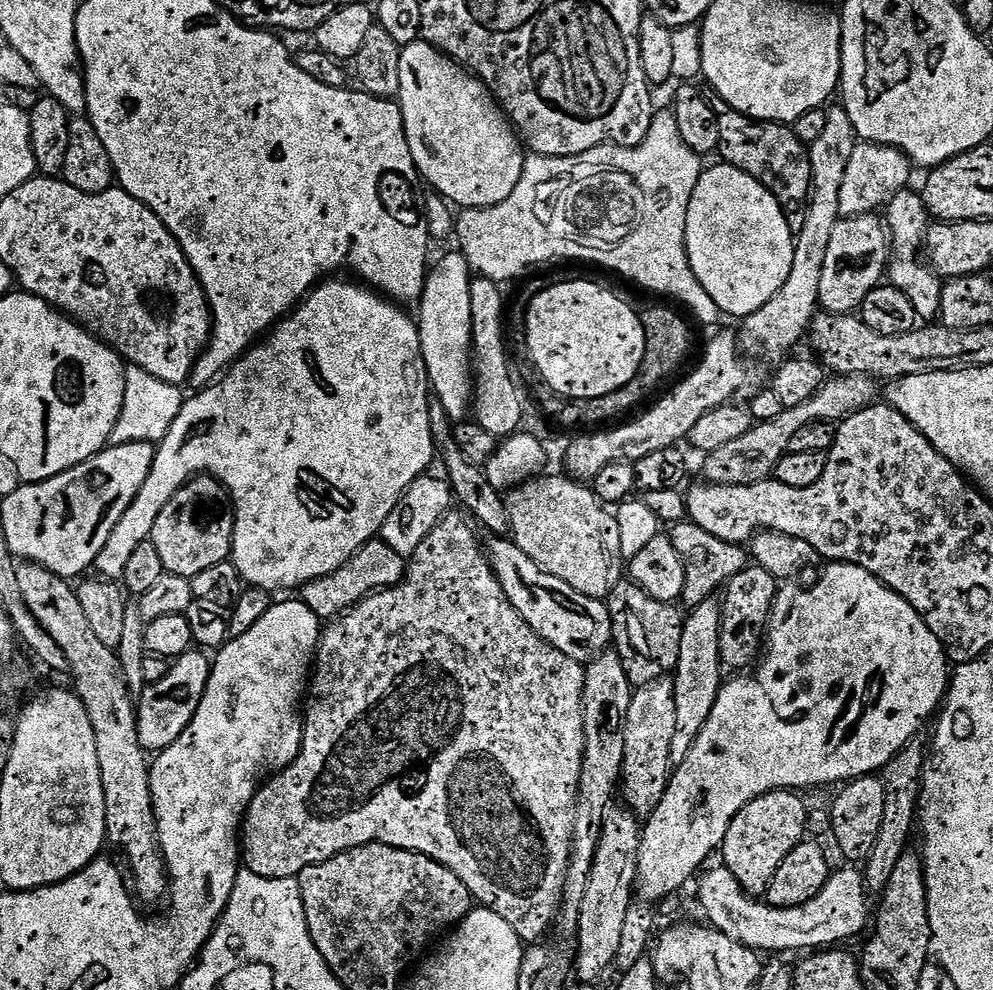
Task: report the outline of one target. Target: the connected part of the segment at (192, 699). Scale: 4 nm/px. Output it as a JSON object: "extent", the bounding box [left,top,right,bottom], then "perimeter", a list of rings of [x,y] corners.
{"extent":[136,650,212,753],"perimeter":[[[200,650],[187,652],[169,667],[166,678],[162,678],[162,682],[149,684],[139,693],[141,696],[140,700],[138,696],[138,707],[136,708],[138,738],[149,753],[163,752],[182,735],[186,726],[190,726],[202,702],[202,694],[206,694],[208,676],[212,673],[209,657],[204,656],[207,655]]]}

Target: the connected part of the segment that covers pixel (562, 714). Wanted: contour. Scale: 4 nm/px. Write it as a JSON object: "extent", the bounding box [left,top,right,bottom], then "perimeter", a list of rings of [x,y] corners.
{"extent":[242,511,585,946],"perimeter":[[[449,511],[447,516],[440,519],[438,526],[434,526],[434,530],[430,530],[430,534],[426,534],[422,546],[418,546],[418,550],[414,550],[414,554],[408,560],[408,572],[404,575],[403,582],[395,584],[393,588],[381,588],[380,591],[368,595],[365,600],[359,600],[349,612],[345,612],[343,616],[336,617],[335,620],[331,621],[323,629],[320,646],[316,649],[314,671],[310,677],[310,687],[306,692],[307,711],[302,716],[304,737],[302,738],[300,753],[292,765],[284,769],[283,772],[273,775],[271,779],[257,787],[256,796],[250,802],[248,815],[245,816],[242,825],[242,864],[247,871],[258,874],[262,878],[290,880],[299,877],[300,872],[306,870],[306,866],[314,866],[315,864],[326,862],[340,852],[357,848],[363,844],[389,844],[395,848],[429,856],[434,862],[438,862],[442,866],[449,868],[454,874],[458,874],[458,878],[462,878],[466,890],[470,890],[473,901],[479,907],[494,910],[494,914],[499,914],[505,922],[510,922],[510,926],[514,926],[514,934],[518,934],[518,938],[523,940],[525,945],[531,946],[545,939],[544,935],[551,930],[552,923],[555,922],[556,915],[560,912],[560,904],[563,905],[565,903],[564,883],[568,877],[568,863],[572,854],[576,799],[580,793],[582,762],[584,761],[585,665],[580,664],[574,658],[566,658],[566,654],[562,654],[562,650],[554,650],[554,646],[550,646],[550,642],[546,642],[538,634],[534,634],[534,630],[530,630],[530,626],[522,618],[522,614],[518,614],[518,610],[514,610],[514,606],[510,606],[510,598],[506,598],[506,590],[502,590],[502,586],[492,569],[492,563],[488,561],[485,545],[482,543],[482,540],[480,544],[475,531],[477,532],[477,529],[474,527],[473,521],[463,511]]]}

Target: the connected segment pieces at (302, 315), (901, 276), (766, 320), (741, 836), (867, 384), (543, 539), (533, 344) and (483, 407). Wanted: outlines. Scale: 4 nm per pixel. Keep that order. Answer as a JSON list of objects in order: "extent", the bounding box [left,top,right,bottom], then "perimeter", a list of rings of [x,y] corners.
[{"extent":[94,278,437,594],"perimeter":[[[328,278],[316,285],[279,324],[271,329],[255,346],[248,349],[231,368],[221,375],[220,379],[207,385],[197,396],[189,395],[184,401],[178,418],[174,418],[174,426],[159,441],[154,466],[150,466],[150,474],[146,474],[146,482],[142,482],[142,490],[130,502],[126,514],[118,518],[118,526],[110,534],[110,542],[102,546],[102,554],[98,554],[94,568],[103,579],[119,581],[124,575],[126,566],[136,547],[149,539],[154,530],[154,522],[158,522],[158,514],[162,514],[162,506],[174,498],[178,490],[187,484],[193,476],[207,474],[219,480],[232,494],[232,507],[236,509],[236,525],[234,526],[234,542],[232,543],[231,561],[236,565],[238,574],[242,574],[245,585],[261,588],[273,594],[284,592],[287,588],[299,590],[306,582],[314,582],[314,578],[322,578],[334,570],[338,570],[366,542],[377,539],[386,522],[390,518],[390,510],[398,506],[402,494],[419,476],[425,475],[432,464],[432,456],[437,455],[436,443],[432,440],[430,430],[430,414],[428,398],[430,385],[426,362],[422,358],[420,330],[415,319],[407,316],[401,305],[391,301],[387,296],[365,286],[363,283],[351,284],[348,280]]]},{"extent":[886,190,944,322],"perimeter":[[[905,190],[896,193],[886,205],[886,228],[890,233],[890,259],[886,269],[887,279],[891,287],[906,294],[914,306],[917,317],[924,322],[932,322],[940,315],[942,306],[942,290],[944,284],[941,277],[931,272],[926,265],[920,261],[920,248],[925,247],[930,217],[924,209],[924,198],[919,191]]]},{"extent":[738,106,858,362],"perimeter":[[[842,106],[827,109],[826,127],[818,142],[810,146],[808,157],[812,163],[812,192],[808,195],[808,206],[804,210],[804,220],[798,226],[794,239],[794,266],[790,266],[790,274],[786,282],[782,282],[782,290],[762,306],[762,310],[754,310],[754,314],[743,317],[741,328],[738,328],[738,343],[745,353],[752,356],[765,356],[768,360],[780,362],[789,355],[788,352],[800,339],[805,339],[806,333],[811,329],[812,320],[820,308],[820,287],[822,286],[822,265],[826,262],[826,249],[830,246],[830,237],[834,235],[834,226],[841,220],[838,206],[838,193],[842,190],[842,182],[846,175],[846,165],[850,162],[850,154],[854,154],[858,137],[846,110]]]},{"extent":[722,790,808,898],"perimeter":[[[792,790],[767,792],[751,800],[730,822],[722,845],[724,852],[723,867],[738,878],[742,890],[753,898],[765,895],[786,854],[805,843],[804,831],[808,828],[808,808],[804,805],[803,795]]]},{"extent":[703,374,882,486],"perimeter":[[[866,374],[833,375],[825,379],[824,385],[814,394],[793,408],[784,408],[778,418],[770,418],[770,422],[756,422],[742,438],[734,438],[727,446],[707,453],[704,460],[703,479],[710,484],[725,484],[726,486],[746,486],[754,482],[773,479],[778,462],[790,446],[790,438],[794,438],[802,426],[810,426],[810,422],[831,420],[839,422],[848,416],[853,416],[858,410],[871,408],[882,396],[881,385],[873,376]]]},{"extent":[507,474,626,601],"perimeter":[[[564,474],[548,475],[538,475],[507,493],[508,513],[512,527],[510,538],[516,543],[518,550],[524,551],[526,558],[534,558],[534,562],[538,562],[538,566],[542,566],[546,574],[554,574],[554,578],[562,578],[562,582],[574,586],[578,594],[607,601],[614,586],[618,586],[618,582],[626,576],[626,561],[618,535],[616,513],[609,510],[604,501],[596,497],[587,483],[577,482]]]},{"extent":[526,280,646,400],"perimeter":[[[564,280],[561,284],[549,283],[546,288],[533,297],[530,305],[528,305],[526,333],[529,354],[538,375],[554,389],[557,396],[562,396],[565,400],[593,400],[594,398],[602,398],[606,394],[618,391],[622,386],[626,386],[626,382],[630,382],[634,378],[634,374],[638,374],[638,370],[642,366],[642,358],[646,354],[646,334],[642,330],[640,312],[637,309],[632,309],[618,293],[611,292],[610,289],[603,288],[602,285],[595,284],[592,280]]]},{"extent":[470,278,524,438],"perimeter":[[[483,278],[473,279],[470,286],[474,353],[474,399],[471,411],[474,413],[475,424],[482,426],[482,430],[486,430],[497,438],[507,438],[521,427],[519,424],[524,420],[524,396],[520,393],[519,386],[521,385],[510,363],[506,338],[504,342],[506,306],[504,310],[504,296],[500,293],[500,288],[501,285],[497,281]]]}]

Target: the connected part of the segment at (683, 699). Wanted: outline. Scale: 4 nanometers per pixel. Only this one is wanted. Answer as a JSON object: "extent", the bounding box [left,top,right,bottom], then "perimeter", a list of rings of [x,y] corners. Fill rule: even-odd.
{"extent":[671,598,724,767],"perimeter":[[[713,598],[702,602],[686,617],[682,632],[681,653],[673,680],[675,682],[675,705],[677,706],[677,725],[671,746],[673,767],[681,765],[697,741],[698,734],[706,724],[710,711],[714,708],[720,689],[724,684],[724,667],[720,660],[720,628],[722,604]]]}

